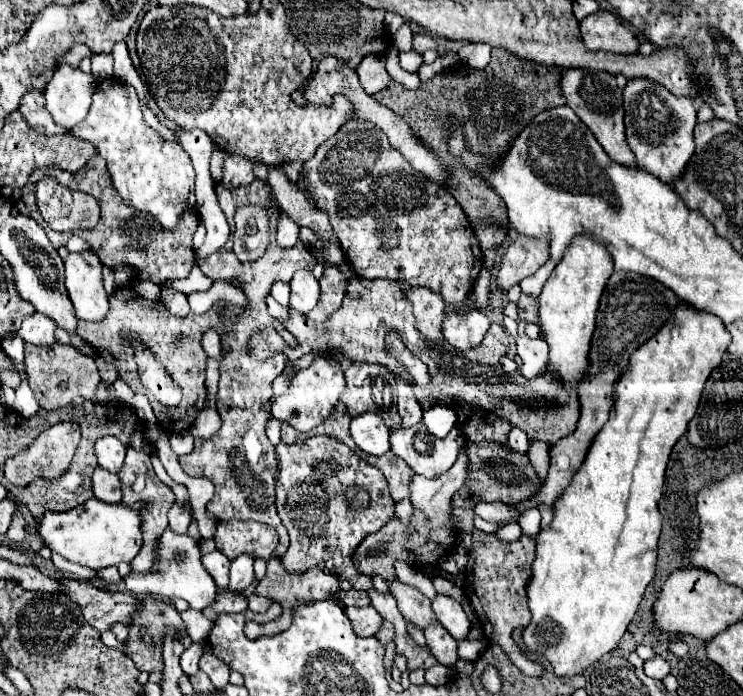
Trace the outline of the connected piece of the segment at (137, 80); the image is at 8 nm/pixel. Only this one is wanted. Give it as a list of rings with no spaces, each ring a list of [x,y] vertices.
[[[118,42],[112,50],[112,56],[114,56],[114,78],[124,82],[124,84],[130,84],[136,88],[136,93],[140,101],[142,101],[148,107],[148,99],[146,98],[146,83],[144,80],[136,74],[134,66],[132,66],[132,60],[130,60],[130,54],[128,54],[128,48],[124,42]]]

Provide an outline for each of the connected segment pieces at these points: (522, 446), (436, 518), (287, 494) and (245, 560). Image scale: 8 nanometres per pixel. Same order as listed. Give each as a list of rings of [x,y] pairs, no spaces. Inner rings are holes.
[[[512,428],[508,434],[508,446],[520,454],[528,452],[528,436],[520,428]]]
[[[460,450],[456,464],[446,474],[432,480],[416,476],[410,482],[410,502],[430,520],[430,526],[434,526],[434,530],[438,526],[444,526],[450,518],[450,498],[456,490],[462,488],[466,480],[466,464],[468,458],[464,450]]]
[[[312,436],[298,444],[278,444],[278,476],[276,476],[276,508],[278,516],[284,524],[284,528],[290,534],[290,548],[282,556],[282,566],[292,572],[304,572],[322,562],[332,562],[334,572],[340,578],[346,578],[354,590],[368,592],[368,598],[372,606],[394,624],[396,636],[396,650],[402,652],[408,658],[408,668],[420,668],[420,666],[438,666],[438,660],[430,652],[428,646],[418,646],[412,636],[406,632],[404,618],[394,602],[394,596],[388,592],[374,590],[374,584],[368,576],[360,574],[354,564],[350,562],[350,556],[358,542],[366,538],[368,534],[378,532],[390,518],[394,518],[394,500],[388,492],[388,482],[384,474],[366,464],[356,452],[352,452],[346,444],[330,438],[330,436]],[[346,486],[362,486],[370,492],[370,508],[354,512],[348,508],[344,490]]]
[[[240,554],[238,558],[232,560],[230,564],[230,590],[234,592],[244,592],[254,580],[254,568],[252,568],[254,560],[250,554]]]

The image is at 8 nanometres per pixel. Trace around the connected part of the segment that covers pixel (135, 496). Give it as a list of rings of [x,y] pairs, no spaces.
[[[128,448],[126,452],[126,460],[122,470],[118,472],[120,476],[120,484],[122,484],[122,504],[124,506],[132,506],[136,502],[142,504],[140,516],[142,516],[142,534],[144,534],[144,546],[140,550],[140,554],[130,562],[134,570],[142,572],[142,570],[150,570],[152,562],[154,562],[154,542],[158,538],[158,534],[168,526],[168,510],[172,508],[172,504],[176,502],[176,494],[172,492],[170,486],[166,486],[164,482],[160,482],[154,472],[152,472],[152,464],[150,464],[150,456],[144,450],[136,450],[136,448]]]

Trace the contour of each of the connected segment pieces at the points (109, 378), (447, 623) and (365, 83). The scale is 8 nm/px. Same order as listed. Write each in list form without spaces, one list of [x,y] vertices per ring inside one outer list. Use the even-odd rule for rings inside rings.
[[[96,358],[96,364],[98,364],[98,370],[100,370],[100,376],[102,376],[102,380],[104,382],[108,382],[108,384],[112,384],[116,378],[118,378],[118,372],[114,370],[114,366],[110,366],[108,362],[104,362],[104,358]]]
[[[436,594],[436,598],[432,600],[432,612],[436,614],[438,622],[456,638],[456,640],[464,640],[464,636],[470,630],[470,620],[464,614],[460,602],[456,602],[454,598],[446,596],[446,594]]]
[[[368,54],[360,62],[356,72],[358,72],[360,80],[362,80],[362,88],[368,94],[376,94],[376,92],[388,88],[390,80],[392,80],[388,70],[386,70],[386,57],[384,54]]]

